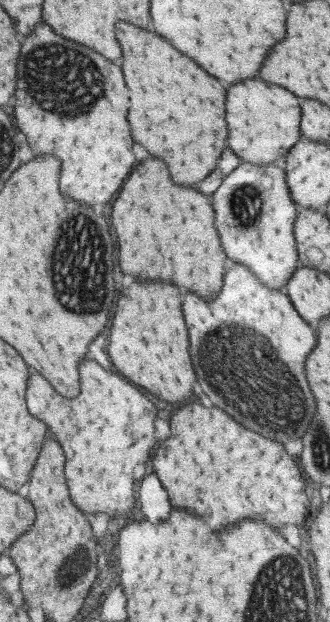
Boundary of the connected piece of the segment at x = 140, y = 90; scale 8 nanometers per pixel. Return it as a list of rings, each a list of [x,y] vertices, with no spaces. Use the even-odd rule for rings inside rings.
[[[124,21],[116,25],[116,37],[124,49],[122,71],[132,95],[128,121],[134,141],[142,143],[148,151],[154,151],[154,147],[158,147],[156,151],[186,151],[152,155],[168,165],[174,183],[196,185],[214,171],[216,161],[226,147],[226,89],[218,79],[208,75],[186,55],[178,53],[158,35],[148,31],[144,33],[142,29]],[[166,137],[178,137],[182,145],[170,145],[170,141],[166,143]]]

